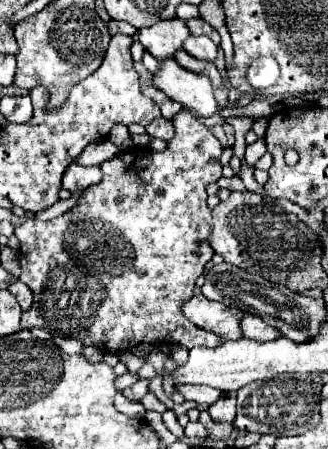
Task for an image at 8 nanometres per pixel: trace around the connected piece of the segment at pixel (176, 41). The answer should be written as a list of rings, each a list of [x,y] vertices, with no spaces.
[[[171,18],[171,20],[161,20],[151,28],[143,28],[137,34],[137,40],[149,50],[157,60],[173,56],[189,36],[189,28],[185,20],[181,18]]]

